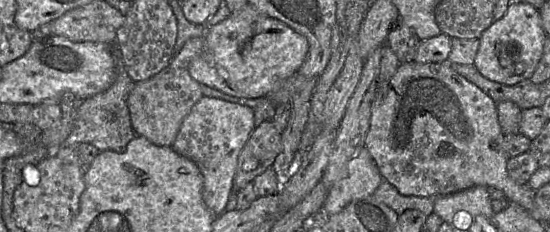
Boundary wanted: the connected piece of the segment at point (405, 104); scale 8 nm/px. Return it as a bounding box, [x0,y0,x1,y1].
[365,60,534,214]

